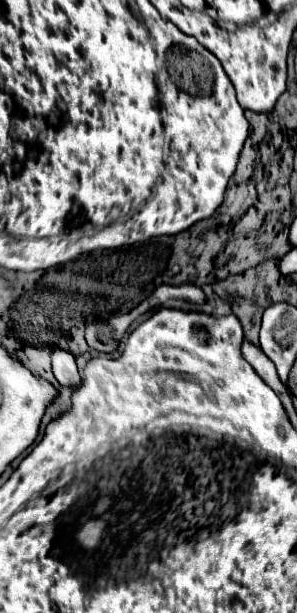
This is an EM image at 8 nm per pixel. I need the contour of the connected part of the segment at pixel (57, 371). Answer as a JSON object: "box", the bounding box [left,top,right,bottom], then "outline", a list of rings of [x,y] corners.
{"box":[52,349,80,385],"outline":[[[58,349],[52,353],[52,373],[60,385],[78,385],[80,383],[76,359],[70,351]]]}

